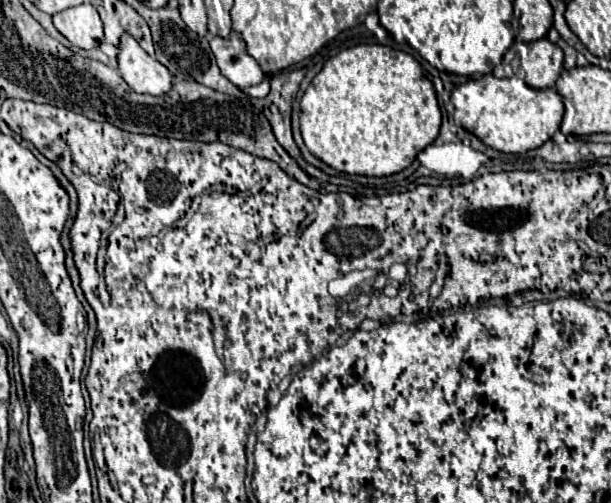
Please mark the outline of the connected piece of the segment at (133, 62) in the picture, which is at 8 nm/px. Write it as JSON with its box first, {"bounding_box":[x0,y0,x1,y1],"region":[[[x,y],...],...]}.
{"bounding_box":[118,33,172,95],"region":[[[130,33],[120,37],[118,49],[118,69],[132,91],[148,95],[164,95],[170,91],[172,73],[152,59]]]}

